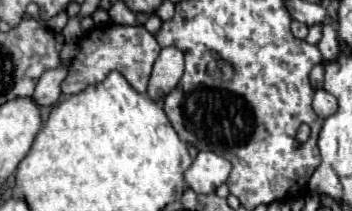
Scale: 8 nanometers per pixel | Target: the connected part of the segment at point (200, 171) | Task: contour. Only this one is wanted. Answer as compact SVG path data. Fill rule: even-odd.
M200 151L194 163L184 173L186 185L196 193L214 193L218 185L226 183L232 163L214 151Z

